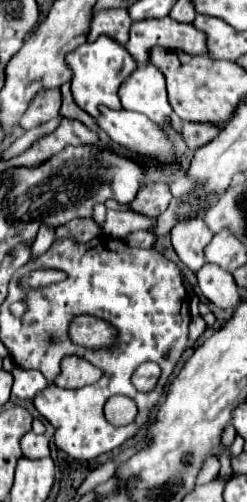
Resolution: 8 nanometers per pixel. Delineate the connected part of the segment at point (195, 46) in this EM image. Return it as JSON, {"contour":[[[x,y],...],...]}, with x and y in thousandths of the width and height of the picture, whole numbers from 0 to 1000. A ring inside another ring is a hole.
{"contour":[[[692,34],[538,46],[538,66],[506,90],[530,114],[595,129],[603,98],[628,90],[668,98],[733,98],[781,110],[838,110],[838,74],[773,46],[725,46]]]}

